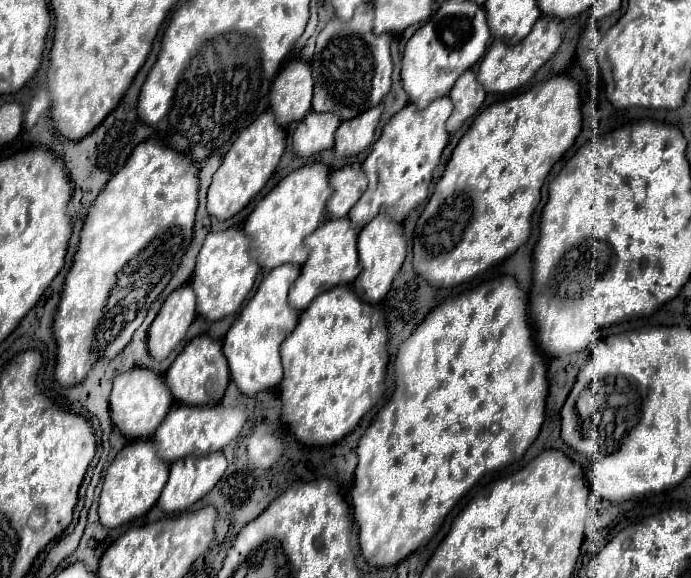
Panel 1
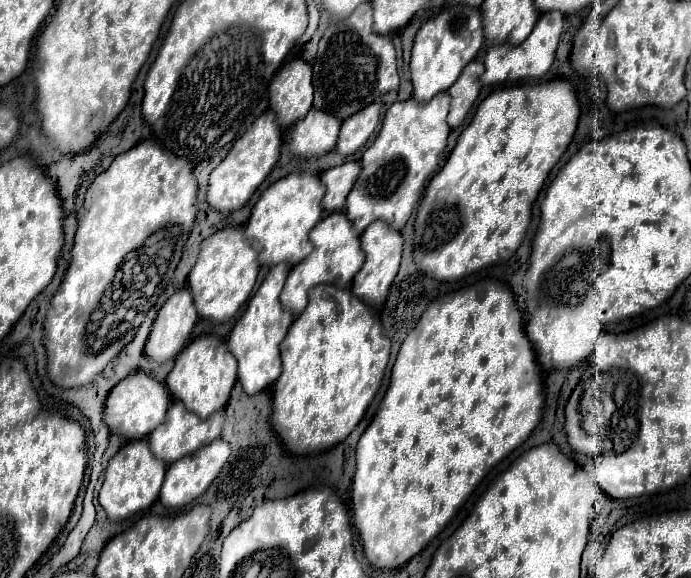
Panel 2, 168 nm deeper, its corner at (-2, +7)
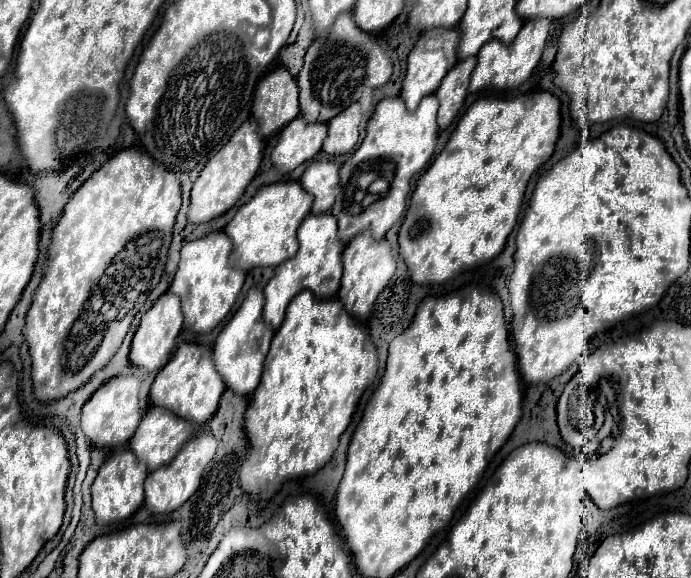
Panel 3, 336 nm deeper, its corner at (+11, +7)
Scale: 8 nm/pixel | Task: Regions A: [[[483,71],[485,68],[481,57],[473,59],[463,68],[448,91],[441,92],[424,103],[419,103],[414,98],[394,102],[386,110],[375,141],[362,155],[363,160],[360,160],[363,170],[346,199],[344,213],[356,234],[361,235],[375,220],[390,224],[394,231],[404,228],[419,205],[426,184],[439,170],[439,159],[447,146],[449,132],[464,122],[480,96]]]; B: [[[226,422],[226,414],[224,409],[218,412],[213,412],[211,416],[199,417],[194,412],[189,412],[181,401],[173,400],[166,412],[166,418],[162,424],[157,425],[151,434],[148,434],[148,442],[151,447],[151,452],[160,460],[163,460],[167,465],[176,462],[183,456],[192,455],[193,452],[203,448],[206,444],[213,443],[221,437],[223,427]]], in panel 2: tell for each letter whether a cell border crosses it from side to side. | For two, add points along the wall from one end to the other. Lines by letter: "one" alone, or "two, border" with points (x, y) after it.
A: two, border (448, 91), (451, 100), (446, 115), (446, 122), (451, 129)
B: one

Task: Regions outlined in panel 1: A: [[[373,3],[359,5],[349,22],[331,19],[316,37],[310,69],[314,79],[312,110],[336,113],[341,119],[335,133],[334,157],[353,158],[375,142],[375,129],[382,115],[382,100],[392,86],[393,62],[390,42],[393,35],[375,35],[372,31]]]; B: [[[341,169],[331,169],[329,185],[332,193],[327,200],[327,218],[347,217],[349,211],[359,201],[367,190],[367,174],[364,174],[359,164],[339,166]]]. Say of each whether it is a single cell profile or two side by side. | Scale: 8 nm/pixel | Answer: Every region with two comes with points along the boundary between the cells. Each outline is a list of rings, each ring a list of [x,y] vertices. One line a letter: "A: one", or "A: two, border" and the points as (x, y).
A: two, border (379, 104), (371, 106), (354, 117), (341, 122)
B: one

